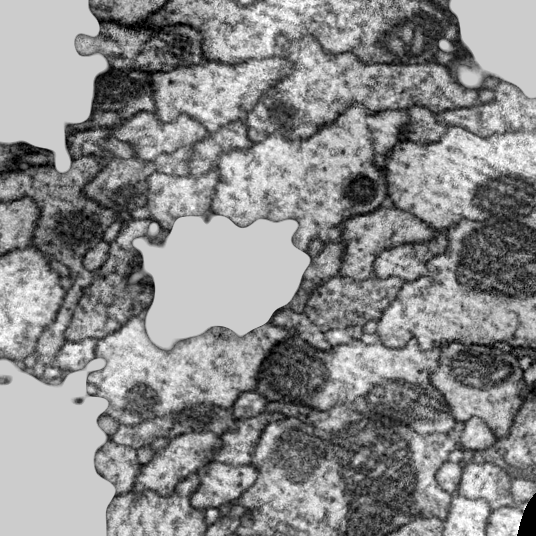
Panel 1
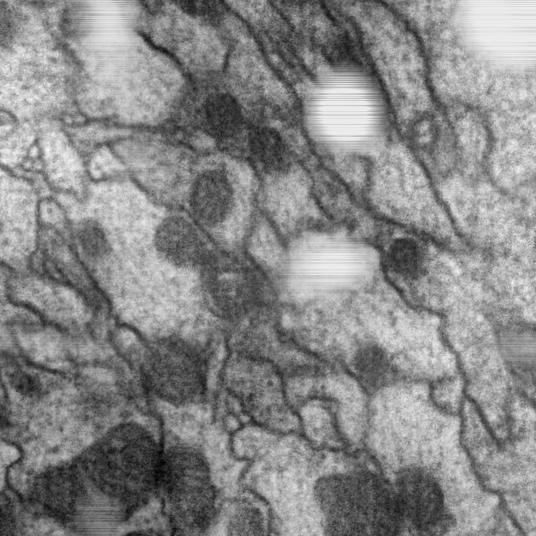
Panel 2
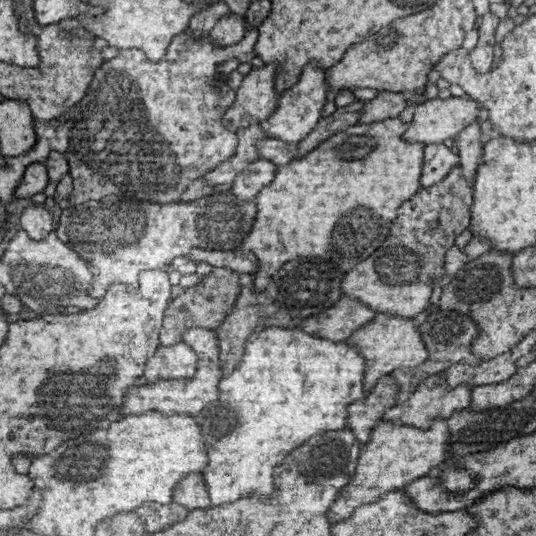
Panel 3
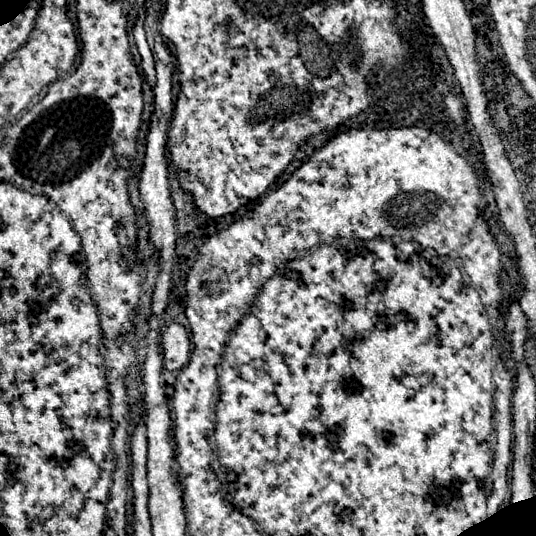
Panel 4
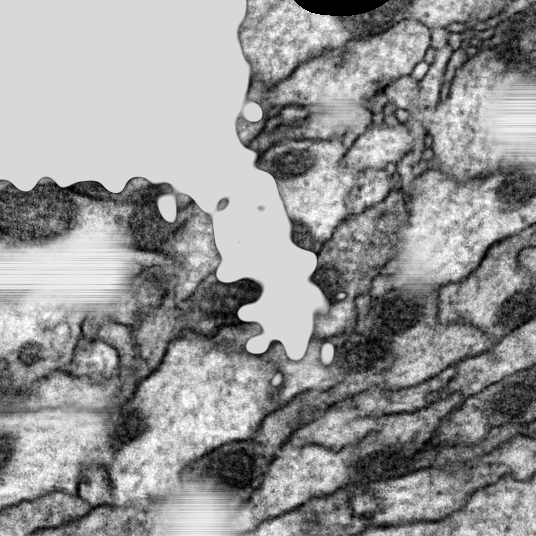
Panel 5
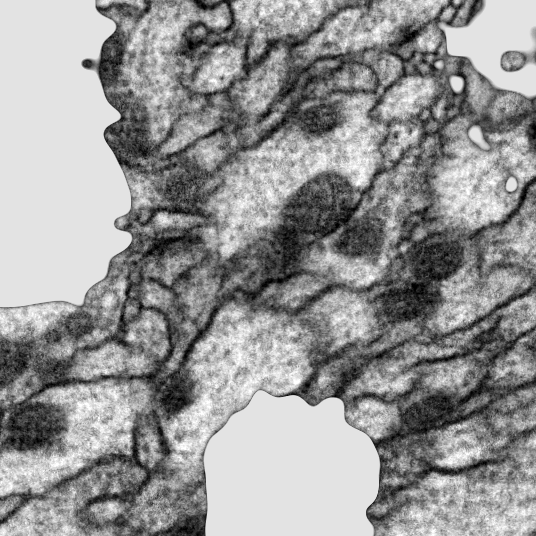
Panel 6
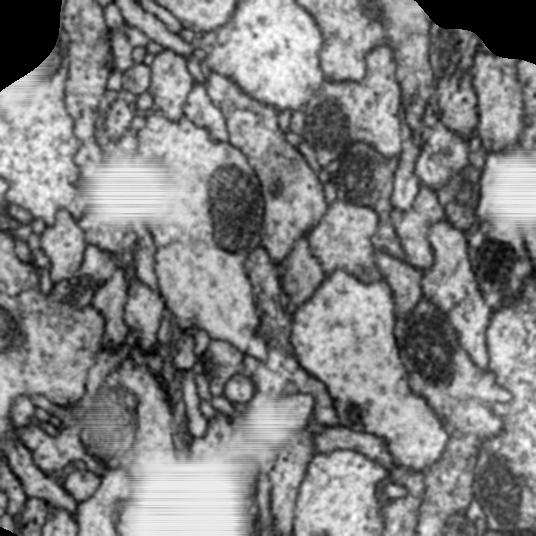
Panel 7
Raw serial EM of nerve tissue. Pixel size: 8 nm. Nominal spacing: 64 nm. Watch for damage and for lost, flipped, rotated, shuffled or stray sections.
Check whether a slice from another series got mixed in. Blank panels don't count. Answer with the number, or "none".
4

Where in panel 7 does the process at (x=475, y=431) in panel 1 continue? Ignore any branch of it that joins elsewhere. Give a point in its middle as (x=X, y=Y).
(x=82, y=484)

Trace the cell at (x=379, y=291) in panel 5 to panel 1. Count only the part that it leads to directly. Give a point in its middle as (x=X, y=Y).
(x=92, y=259)

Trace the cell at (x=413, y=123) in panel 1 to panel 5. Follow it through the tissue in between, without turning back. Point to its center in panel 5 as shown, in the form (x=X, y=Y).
(x=95, y=486)

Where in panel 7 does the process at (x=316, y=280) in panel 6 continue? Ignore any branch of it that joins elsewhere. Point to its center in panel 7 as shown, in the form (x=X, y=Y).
(x=304, y=273)

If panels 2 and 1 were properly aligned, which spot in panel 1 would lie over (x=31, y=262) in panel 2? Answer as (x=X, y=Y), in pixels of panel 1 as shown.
(x=145, y=461)

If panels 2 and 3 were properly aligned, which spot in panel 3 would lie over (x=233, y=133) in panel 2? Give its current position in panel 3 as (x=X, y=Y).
(x=465, y=288)

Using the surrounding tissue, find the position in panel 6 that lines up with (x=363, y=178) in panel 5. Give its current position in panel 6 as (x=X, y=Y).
(x=399, y=125)

